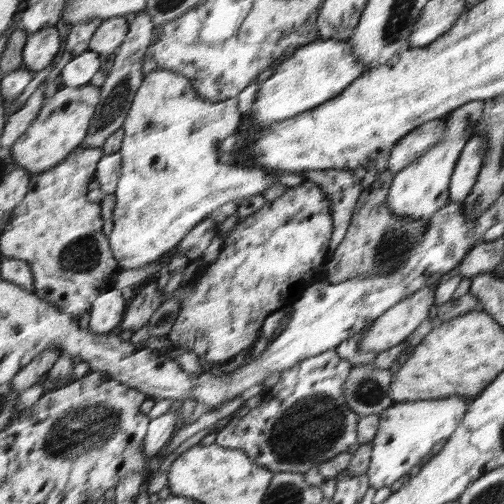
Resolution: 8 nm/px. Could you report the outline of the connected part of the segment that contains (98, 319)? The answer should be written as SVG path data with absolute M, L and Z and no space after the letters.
M122 290L104 292L91 310L88 328L94 334L119 331L128 309L128 299L124 298Z

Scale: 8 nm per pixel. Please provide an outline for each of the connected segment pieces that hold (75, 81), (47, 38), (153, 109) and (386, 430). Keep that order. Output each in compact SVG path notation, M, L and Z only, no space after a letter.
M86 51L69 62L60 76L66 87L83 87L90 85L92 78L104 67L104 56L96 51Z
M49 26L30 34L24 49L25 67L38 72L48 68L62 50L62 36L57 27Z
M157 70L146 75L124 126L127 133L121 148L123 178L115 193L115 229L109 236L112 250L123 269L142 268L162 259L164 254L177 248L200 222L228 202L236 200L239 205L245 198L262 195L275 184L275 172L257 165L225 165L220 162L220 144L228 136L240 132L243 120L244 115L238 111L237 97L222 102L205 99L196 90L192 79L178 71Z
M449 396L438 400L392 403L379 414L378 433L372 441L372 454L366 476L369 484L379 489L394 484L414 464L424 458L436 442L446 440L458 428L472 400L463 396Z

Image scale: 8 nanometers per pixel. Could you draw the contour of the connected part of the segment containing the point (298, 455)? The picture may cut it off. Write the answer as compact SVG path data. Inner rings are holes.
M335 349L313 357L305 358L281 373L279 381L270 391L265 392L261 403L242 417L234 416L218 429L216 442L220 446L244 450L261 467L276 472L305 473L348 452L356 444L356 422L358 416L348 406L342 394L342 385L346 380L352 364L341 358Z

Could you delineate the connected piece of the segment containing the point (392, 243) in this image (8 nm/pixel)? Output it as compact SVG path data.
M386 172L377 176L375 182L361 192L348 231L327 262L328 276L322 284L338 285L354 278L372 277L373 274L382 277L394 272L405 263L411 247L423 237L426 222L400 218L388 210L387 197L393 181L394 175Z

